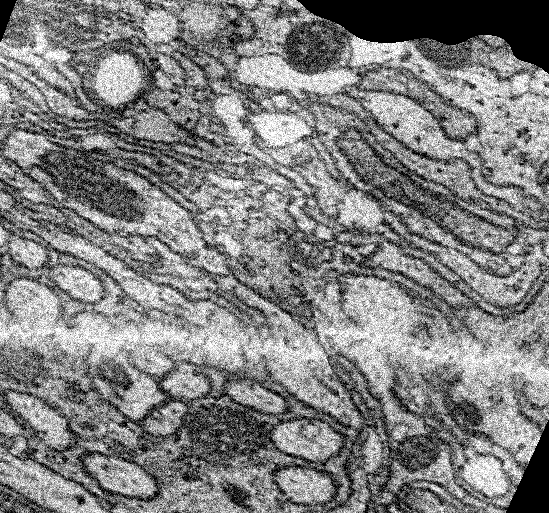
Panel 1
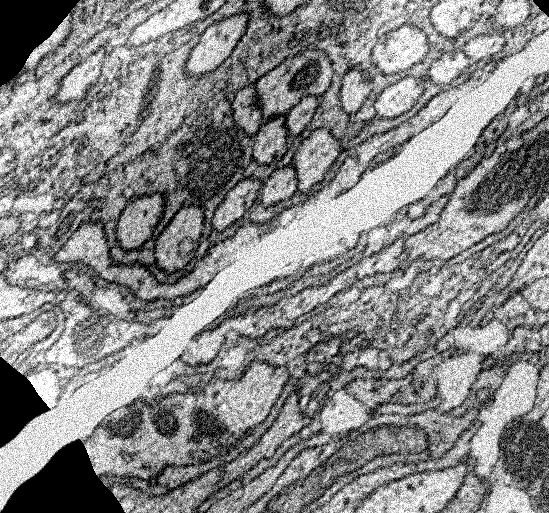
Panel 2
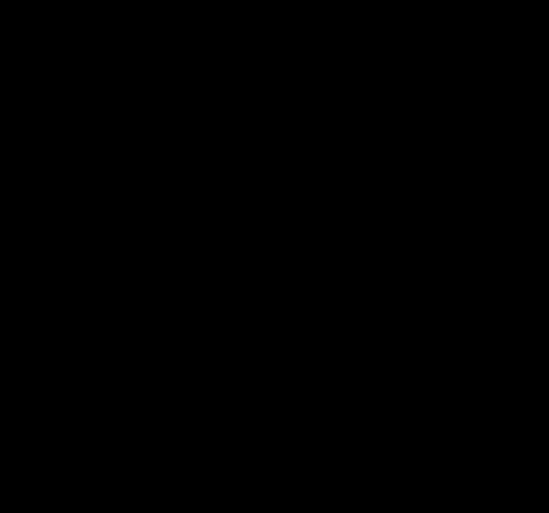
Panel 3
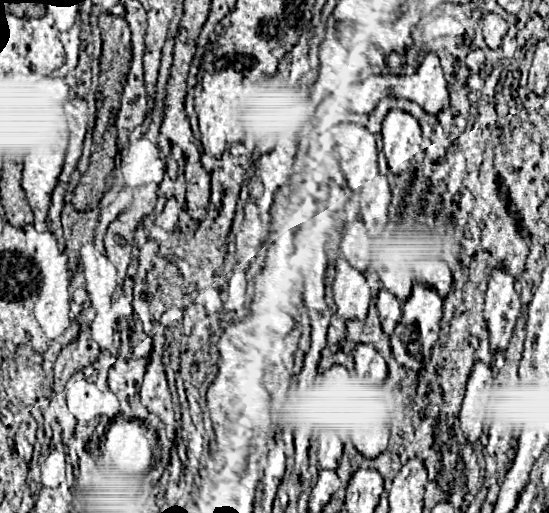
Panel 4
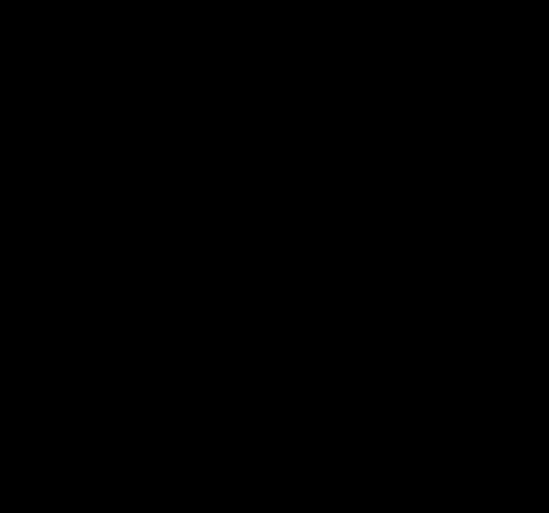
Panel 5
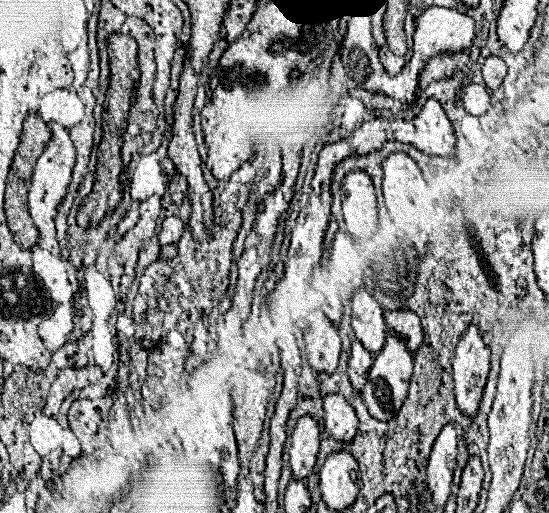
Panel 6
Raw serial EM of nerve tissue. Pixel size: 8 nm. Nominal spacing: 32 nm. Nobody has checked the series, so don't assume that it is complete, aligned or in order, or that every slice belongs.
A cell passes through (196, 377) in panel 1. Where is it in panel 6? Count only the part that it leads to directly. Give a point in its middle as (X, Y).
(367, 317)

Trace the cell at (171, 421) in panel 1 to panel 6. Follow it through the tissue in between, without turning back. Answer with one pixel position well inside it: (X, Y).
(407, 325)

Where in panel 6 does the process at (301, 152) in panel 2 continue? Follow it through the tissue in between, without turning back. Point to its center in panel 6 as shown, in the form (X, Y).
(323, 340)

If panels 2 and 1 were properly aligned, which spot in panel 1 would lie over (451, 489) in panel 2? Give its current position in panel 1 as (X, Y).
(379, 96)

